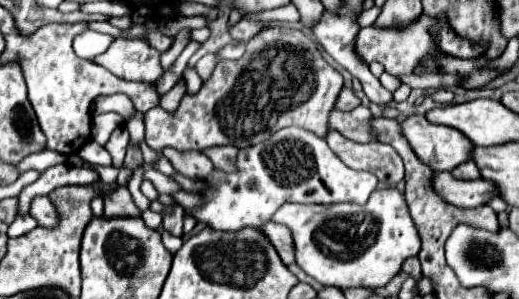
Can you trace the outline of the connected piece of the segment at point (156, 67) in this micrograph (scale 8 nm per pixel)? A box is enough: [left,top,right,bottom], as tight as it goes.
[94,38,162,84]

